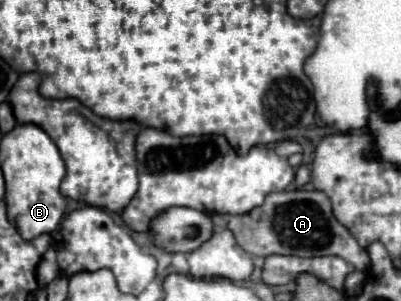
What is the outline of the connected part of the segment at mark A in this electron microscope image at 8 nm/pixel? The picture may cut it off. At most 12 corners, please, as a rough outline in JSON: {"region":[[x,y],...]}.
{"region":[[323,191],[271,193],[247,215],[211,215],[251,255],[369,255]]}

